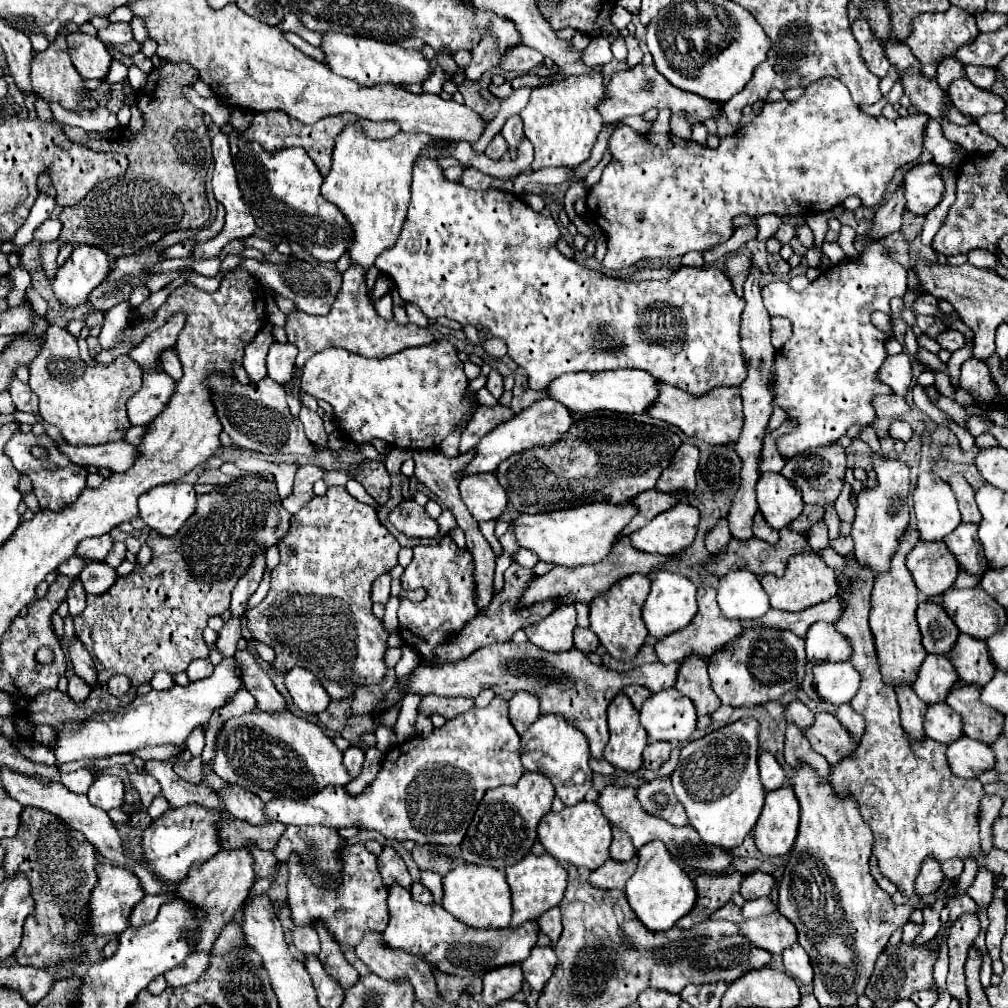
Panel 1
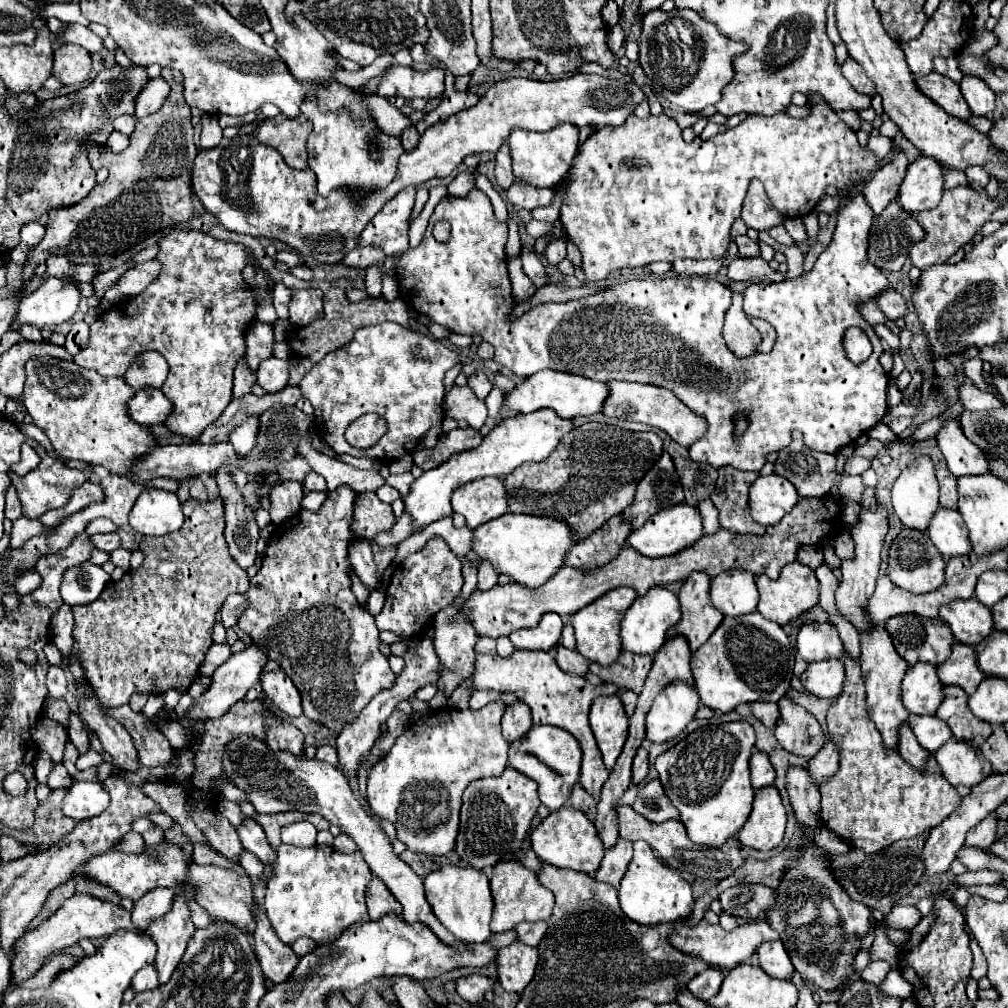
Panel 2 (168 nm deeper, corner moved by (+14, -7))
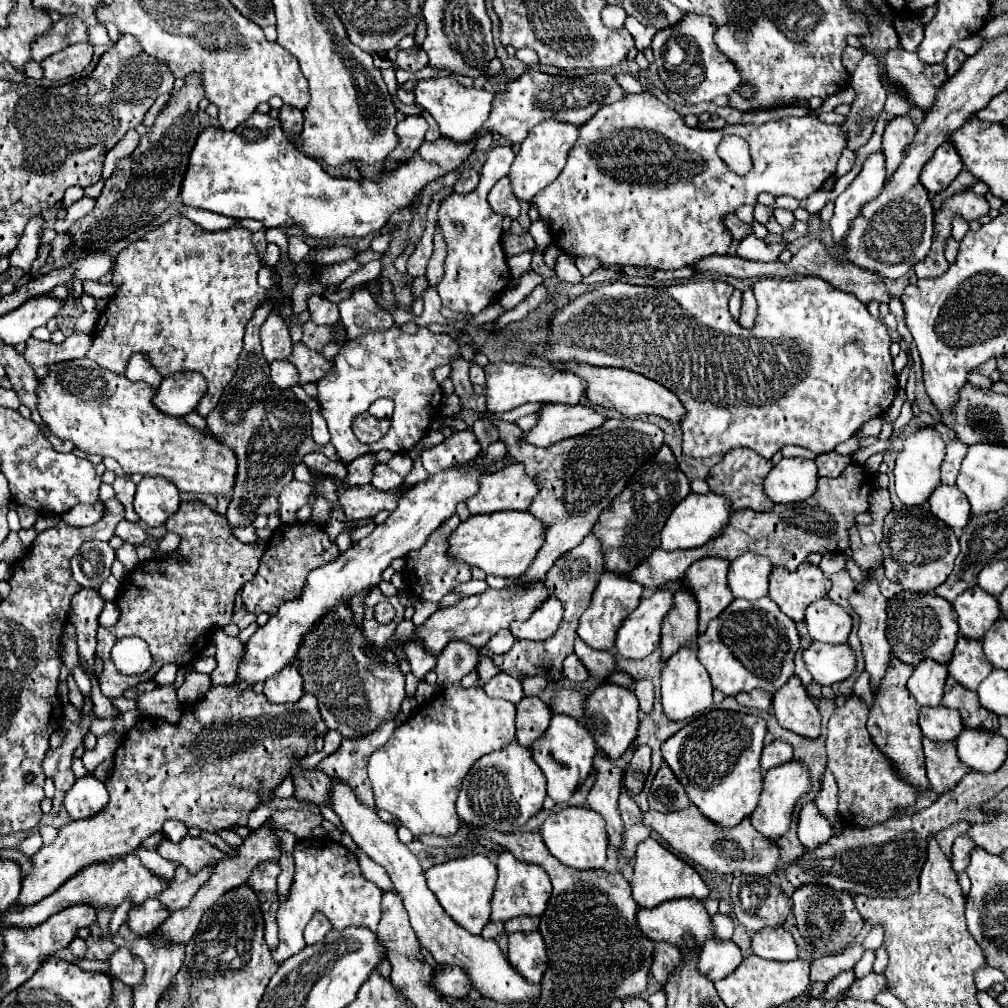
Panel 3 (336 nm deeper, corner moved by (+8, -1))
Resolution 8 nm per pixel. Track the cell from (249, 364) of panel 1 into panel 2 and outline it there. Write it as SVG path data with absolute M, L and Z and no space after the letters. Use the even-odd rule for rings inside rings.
M256 322L246 334L246 358L252 370L258 370L262 360L268 360L274 352L274 326L266 322Z

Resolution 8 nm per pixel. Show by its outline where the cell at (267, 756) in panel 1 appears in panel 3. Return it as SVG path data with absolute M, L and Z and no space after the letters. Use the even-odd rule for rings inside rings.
M330 778L330 806L338 814L344 830L354 838L354 842L360 846L362 852L366 852L376 864L386 868L396 892L404 900L404 908L410 914L410 924L420 940L420 946L430 950L436 962L440 964L452 964L460 966L468 978L472 980L474 988L482 992L482 996L488 996L492 1000L512 1004L512 1002L530 1002L536 1000L536 994L540 992L538 984L528 984L504 958L498 944L494 940L484 940L482 936L468 934L462 926L456 926L452 918L444 912L444 908L438 904L438 898L432 894L432 890L426 886L424 870L420 862L414 858L414 854L398 840L396 826L390 822L382 822L378 812L374 808L368 808L362 804L350 786L340 782L340 778Z

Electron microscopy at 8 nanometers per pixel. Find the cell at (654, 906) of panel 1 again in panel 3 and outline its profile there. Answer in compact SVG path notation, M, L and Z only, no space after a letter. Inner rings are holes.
M646 838L642 844L638 844L630 886L632 886L632 898L636 900L636 904L640 908L654 908L660 902L668 902L674 898L706 900L708 892L710 892L708 886L702 882L702 878L698 876L698 872L692 866L688 866L676 854L668 852L654 838Z

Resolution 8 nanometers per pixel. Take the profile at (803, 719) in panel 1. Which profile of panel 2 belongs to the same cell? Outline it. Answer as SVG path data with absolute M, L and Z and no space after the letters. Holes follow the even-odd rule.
M758 702L758 704L748 704L752 716L756 716L766 728L774 728L778 720L778 704L770 702Z

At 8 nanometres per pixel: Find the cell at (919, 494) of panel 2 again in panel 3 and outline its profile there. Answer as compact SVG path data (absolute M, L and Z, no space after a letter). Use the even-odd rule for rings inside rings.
M920 428L916 434L908 436L902 452L896 458L894 478L896 478L896 494L904 506L924 506L942 482L940 482L940 466L944 460L944 442L934 428Z

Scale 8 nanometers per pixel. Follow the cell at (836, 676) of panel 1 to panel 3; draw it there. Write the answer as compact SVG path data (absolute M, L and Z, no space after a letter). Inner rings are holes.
M812 642L812 646L804 650L804 662L820 686L838 684L856 670L856 658L848 644Z

